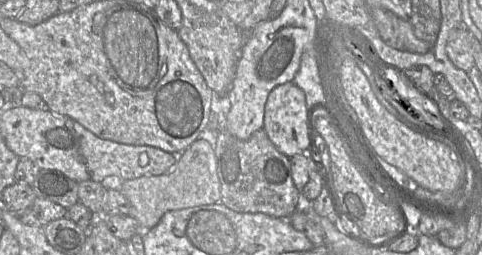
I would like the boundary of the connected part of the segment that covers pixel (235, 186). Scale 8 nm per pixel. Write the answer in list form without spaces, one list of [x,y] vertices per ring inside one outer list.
[[[222,124],[213,146],[220,181],[220,202],[223,205],[240,213],[264,213],[272,217],[289,217],[300,205],[301,195],[292,179],[291,157],[282,154],[274,146],[264,129],[254,132],[247,140],[240,140],[224,129]]]

